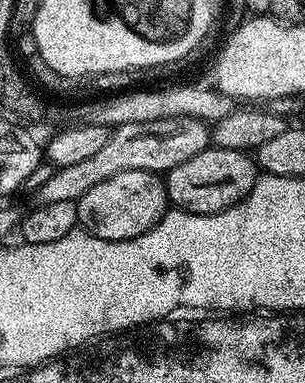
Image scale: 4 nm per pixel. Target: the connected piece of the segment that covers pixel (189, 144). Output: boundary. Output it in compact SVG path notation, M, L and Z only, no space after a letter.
M169 115L161 121L146 123L126 123L112 129L112 138L106 147L100 148L91 159L82 159L71 167L56 167L50 179L31 194L31 206L46 206L51 203L80 201L90 187L98 187L102 179L110 179L110 175L118 175L122 171L150 171L167 174L168 170L178 167L178 163L186 163L186 159L194 159L202 150L209 148L210 129L204 121L193 117L173 117Z

